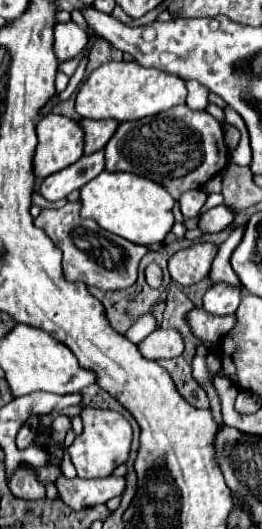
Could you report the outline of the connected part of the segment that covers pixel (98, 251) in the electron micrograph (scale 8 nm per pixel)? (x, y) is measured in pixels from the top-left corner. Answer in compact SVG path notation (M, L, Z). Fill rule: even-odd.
M65 204L59 210L41 210L35 218L35 226L41 228L51 242L63 252L63 274L67 282L83 282L101 290L129 288L137 280L137 268L147 254L147 246L137 246L117 234L109 234L93 220L79 218L79 204Z

